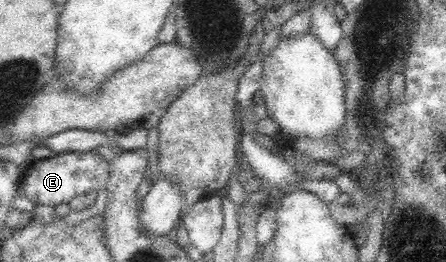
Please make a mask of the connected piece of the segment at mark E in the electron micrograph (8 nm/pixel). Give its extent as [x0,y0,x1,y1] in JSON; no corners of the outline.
[18,151,108,207]

